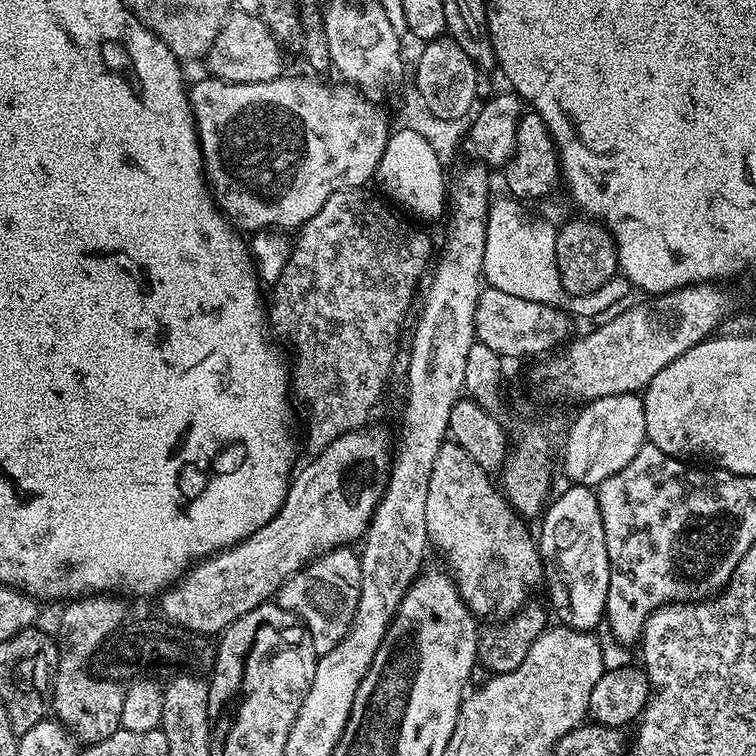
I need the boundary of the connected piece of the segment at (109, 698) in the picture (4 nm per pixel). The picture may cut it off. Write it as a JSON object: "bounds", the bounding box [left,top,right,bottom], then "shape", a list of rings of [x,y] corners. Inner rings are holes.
{"bounds":[50,594,125,746],"shape":[[[93,594],[73,598],[61,607],[64,609],[60,612],[60,621],[56,624],[56,632],[54,631],[60,657],[56,667],[56,679],[52,682],[50,708],[55,719],[84,746],[110,738],[110,734],[114,734],[121,727],[125,685],[120,685],[120,682],[112,678],[103,680],[100,676],[91,676],[88,673],[96,651],[100,647],[101,651],[109,643],[110,637],[119,633],[125,623],[124,604],[119,599],[123,600],[116,594]]]}

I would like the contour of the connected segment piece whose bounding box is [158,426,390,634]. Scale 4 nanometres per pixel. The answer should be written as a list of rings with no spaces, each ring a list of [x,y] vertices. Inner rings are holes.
[[[372,427],[342,434],[319,449],[316,457],[291,477],[278,514],[266,526],[185,568],[172,587],[159,593],[161,617],[189,634],[219,634],[242,614],[271,601],[285,582],[316,557],[333,548],[355,545],[367,532],[384,493],[386,480],[382,472],[380,476],[380,468],[387,469],[390,464],[388,432]]]

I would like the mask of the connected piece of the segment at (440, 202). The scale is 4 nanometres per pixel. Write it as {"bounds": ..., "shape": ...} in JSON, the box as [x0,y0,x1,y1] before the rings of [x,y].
{"bounds":[375,126,446,220],"shape":[[[403,126],[397,128],[397,132],[395,129],[389,135],[375,175],[375,179],[380,180],[381,190],[385,192],[383,195],[389,201],[397,200],[402,207],[409,208],[420,220],[436,220],[440,215],[443,217],[446,212],[446,180],[444,184],[444,168],[436,153],[437,145],[414,130]]]}

